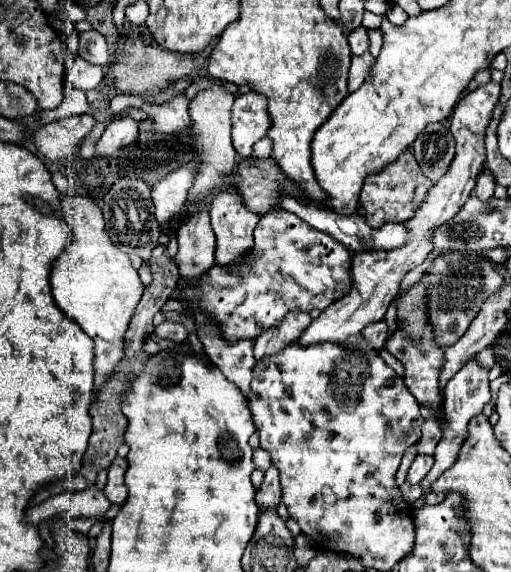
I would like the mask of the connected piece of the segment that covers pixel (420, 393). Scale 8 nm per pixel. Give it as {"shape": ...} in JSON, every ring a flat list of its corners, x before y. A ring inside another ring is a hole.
{"shape":[[418,281,414,287,410,287,406,293,398,297,396,305,396,329,394,333,386,339,386,349,404,365,404,381,408,389,414,393,418,403,426,407,438,423,444,423,442,419,442,393,440,393,440,371,444,365,444,351,436,343,434,329,428,317,428,307,426,307,426,283]]}

